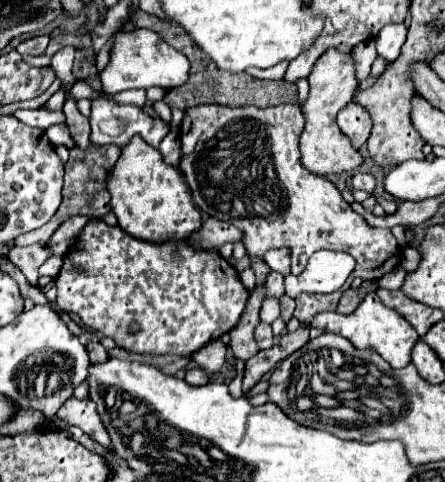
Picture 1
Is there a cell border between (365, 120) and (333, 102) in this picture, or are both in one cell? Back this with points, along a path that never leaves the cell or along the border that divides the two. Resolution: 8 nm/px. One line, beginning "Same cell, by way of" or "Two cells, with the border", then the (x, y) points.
Two cells, with the border (354, 100), (337, 115), (337, 123), (343, 135), (346, 135), (348, 140), (351, 141), (351, 145), (358, 150)

